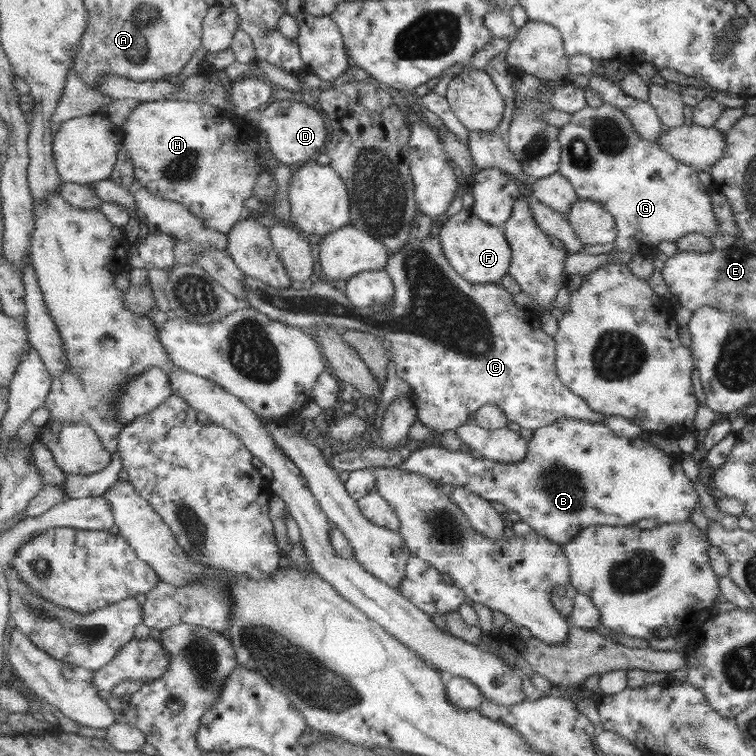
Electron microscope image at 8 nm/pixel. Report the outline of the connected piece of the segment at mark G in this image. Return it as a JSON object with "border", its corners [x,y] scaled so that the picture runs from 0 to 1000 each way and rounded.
{"border":[[[804,135],[788,143],[775,140],[757,149],[757,159],[738,171],[738,187],[743,194],[739,229],[757,242],[767,263],[794,269],[812,287],[816,302],[813,324],[819,331],[865,340],[873,333],[873,320],[894,320],[897,315],[915,307],[937,315],[944,310],[955,312],[950,300],[952,294],[942,276],[942,253],[923,237],[925,228],[886,206],[868,188],[851,184],[823,146]]]}

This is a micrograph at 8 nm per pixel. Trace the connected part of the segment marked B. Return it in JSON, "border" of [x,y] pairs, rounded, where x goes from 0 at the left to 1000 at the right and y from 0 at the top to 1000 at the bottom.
{"border":[[[738,553],[731,561],[720,563],[713,569],[706,569],[706,577],[701,579],[701,585],[697,587],[696,603],[690,606],[688,611],[659,611],[648,607],[640,607],[632,602],[624,599],[615,599],[611,597],[597,597],[593,593],[579,590],[563,591],[561,594],[548,597],[534,610],[534,614],[529,615],[532,622],[540,622],[540,624],[550,624],[550,627],[558,627],[569,635],[574,635],[583,642],[606,642],[614,643],[616,648],[624,648],[624,652],[630,652],[634,659],[646,664],[659,664],[672,673],[672,679],[681,677],[688,681],[689,689],[698,692],[704,696],[710,706],[725,712],[725,714],[746,721],[754,717],[770,700],[780,694],[802,694],[802,696],[831,696],[839,693],[849,685],[865,685],[868,690],[873,693],[886,693],[892,690],[914,690],[913,683],[918,677],[918,673],[925,671],[925,653],[918,647],[915,635],[907,630],[901,615],[901,604],[892,604],[882,602],[878,597],[869,593],[861,583],[853,583],[847,578],[839,581],[828,581],[816,575],[812,575],[807,566],[803,566],[796,560],[778,558],[767,556],[765,553]]]}

